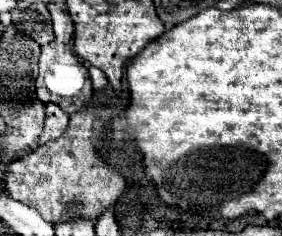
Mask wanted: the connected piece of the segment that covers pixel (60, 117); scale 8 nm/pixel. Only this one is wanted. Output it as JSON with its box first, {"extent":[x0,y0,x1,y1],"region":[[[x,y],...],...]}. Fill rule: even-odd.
{"extent":[38,104,68,144],"region":[[[46,104],[46,124],[44,124],[44,132],[40,134],[38,144],[56,140],[58,136],[64,134],[66,126],[68,126],[68,114],[56,104]]]}

